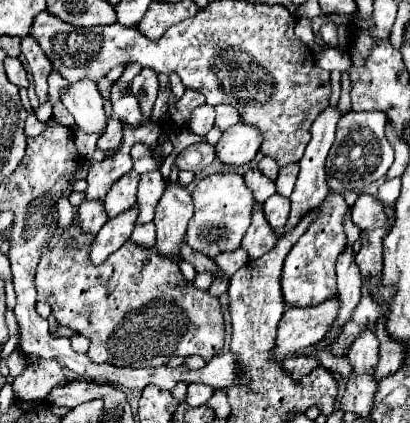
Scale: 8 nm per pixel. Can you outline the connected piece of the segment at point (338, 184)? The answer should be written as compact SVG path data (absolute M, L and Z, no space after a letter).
M349 111L339 119L337 137L327 157L327 185L335 193L357 191L361 193L367 185L385 177L393 163L393 147L385 137L385 123L387 115L381 111L367 111L357 113Z

